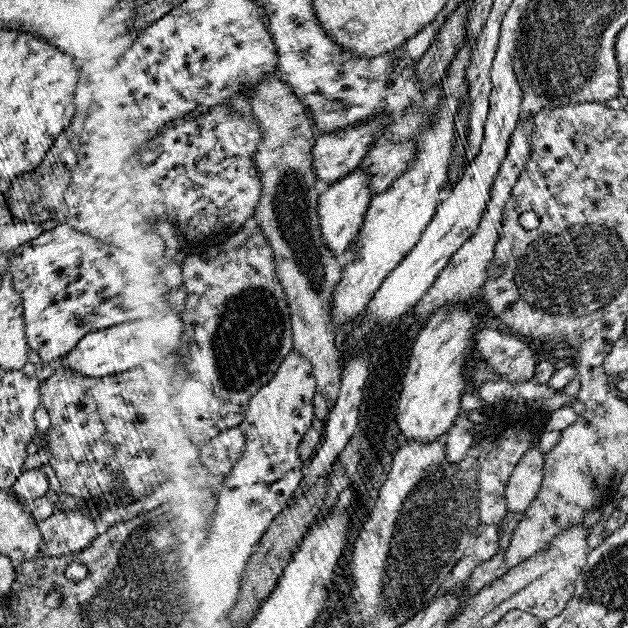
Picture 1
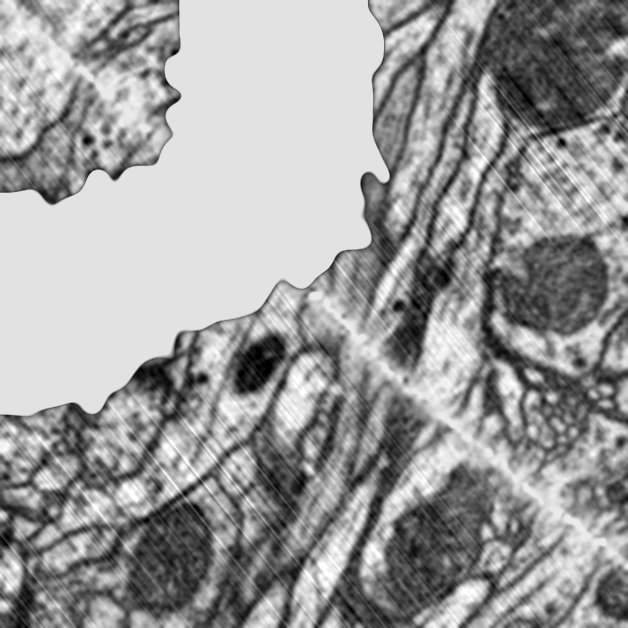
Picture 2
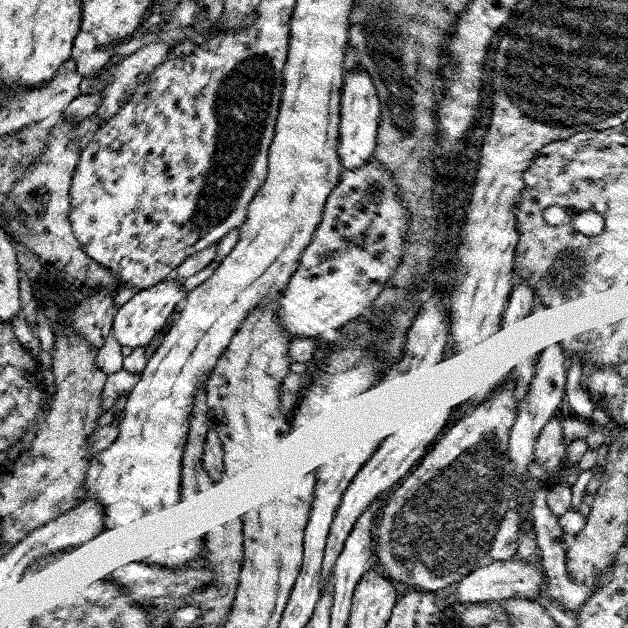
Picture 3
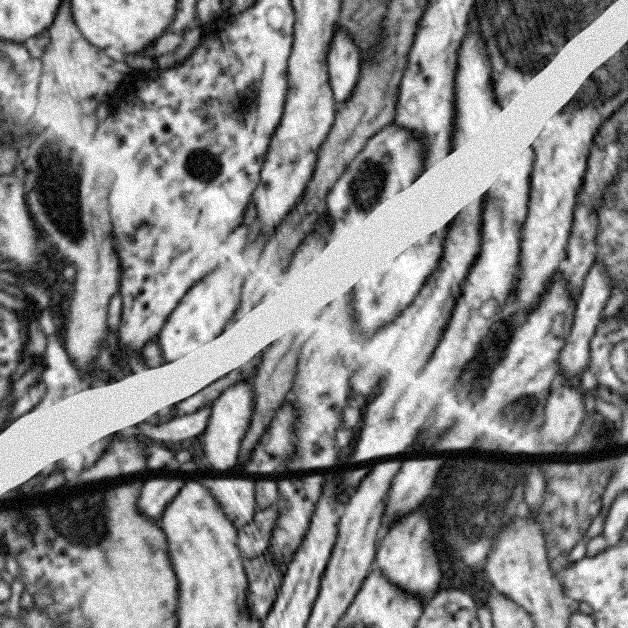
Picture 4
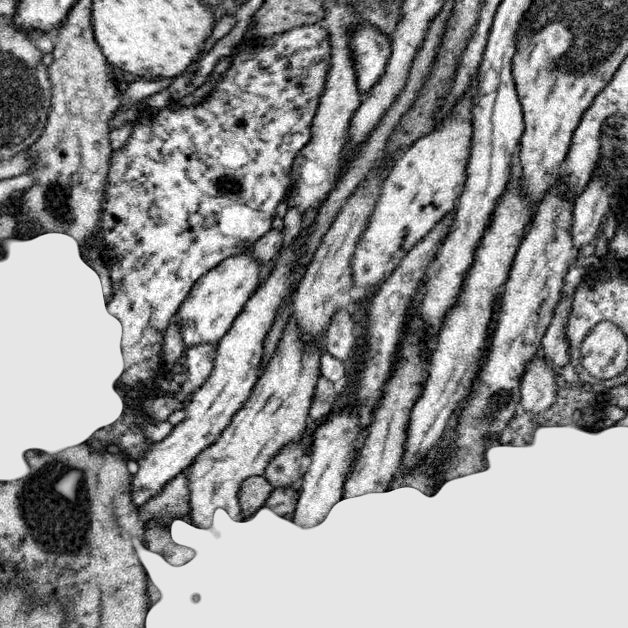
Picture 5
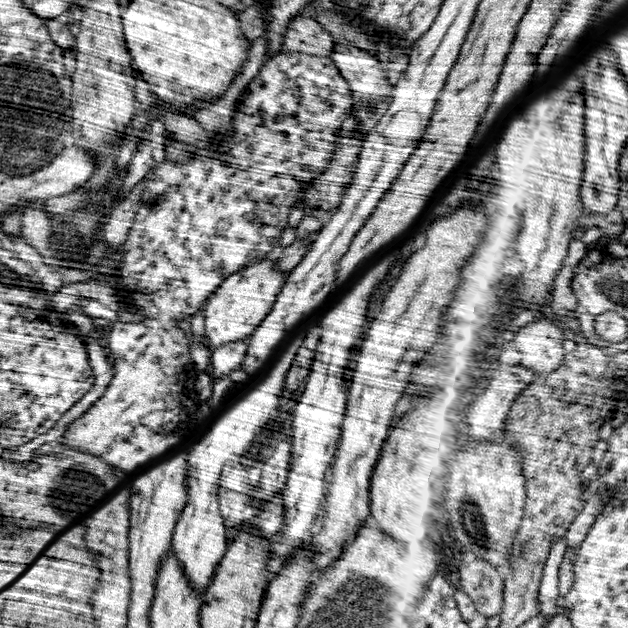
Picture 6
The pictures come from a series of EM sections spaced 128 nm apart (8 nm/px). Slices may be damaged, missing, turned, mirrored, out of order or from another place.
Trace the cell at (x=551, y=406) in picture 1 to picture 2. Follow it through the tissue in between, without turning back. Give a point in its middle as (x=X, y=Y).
(x=504, y=503)

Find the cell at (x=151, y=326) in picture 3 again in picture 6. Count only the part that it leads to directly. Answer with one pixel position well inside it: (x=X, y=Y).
(x=234, y=310)

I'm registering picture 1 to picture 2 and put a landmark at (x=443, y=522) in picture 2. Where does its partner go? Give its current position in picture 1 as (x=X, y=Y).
(x=442, y=504)

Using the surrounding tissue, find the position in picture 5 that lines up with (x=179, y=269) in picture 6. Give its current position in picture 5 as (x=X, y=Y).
(x=178, y=242)

